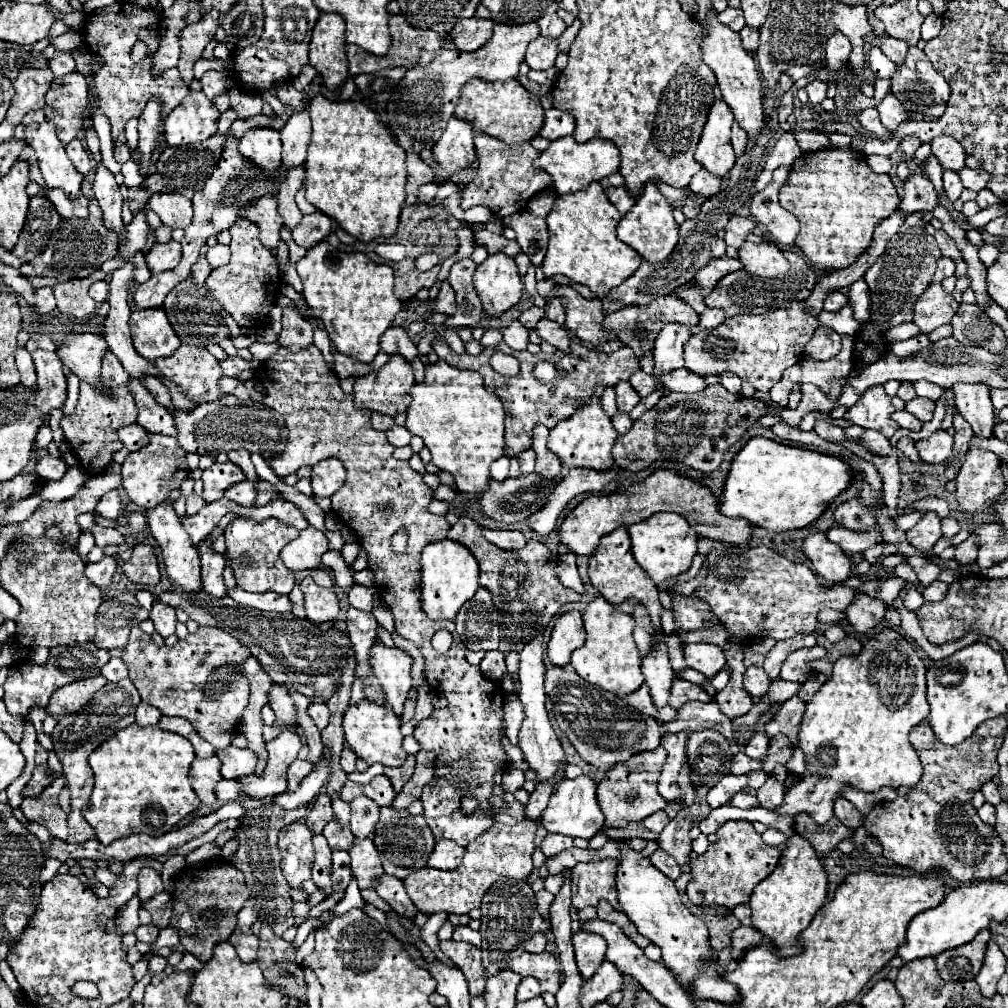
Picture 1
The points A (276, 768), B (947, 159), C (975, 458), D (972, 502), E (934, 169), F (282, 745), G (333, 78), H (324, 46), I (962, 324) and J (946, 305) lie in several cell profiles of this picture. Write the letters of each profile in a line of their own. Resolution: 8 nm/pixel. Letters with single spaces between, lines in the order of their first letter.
A F
B
C D
E
G H
I
J

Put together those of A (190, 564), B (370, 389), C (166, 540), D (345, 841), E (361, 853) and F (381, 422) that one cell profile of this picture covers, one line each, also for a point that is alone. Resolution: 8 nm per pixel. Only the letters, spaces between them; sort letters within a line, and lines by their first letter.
A C
B
D
E
F

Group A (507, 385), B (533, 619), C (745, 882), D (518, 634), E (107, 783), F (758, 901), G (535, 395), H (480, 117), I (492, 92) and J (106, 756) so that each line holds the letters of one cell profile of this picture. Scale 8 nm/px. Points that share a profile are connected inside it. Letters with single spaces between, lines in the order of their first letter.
A G
B D
C
E J
F
H I

